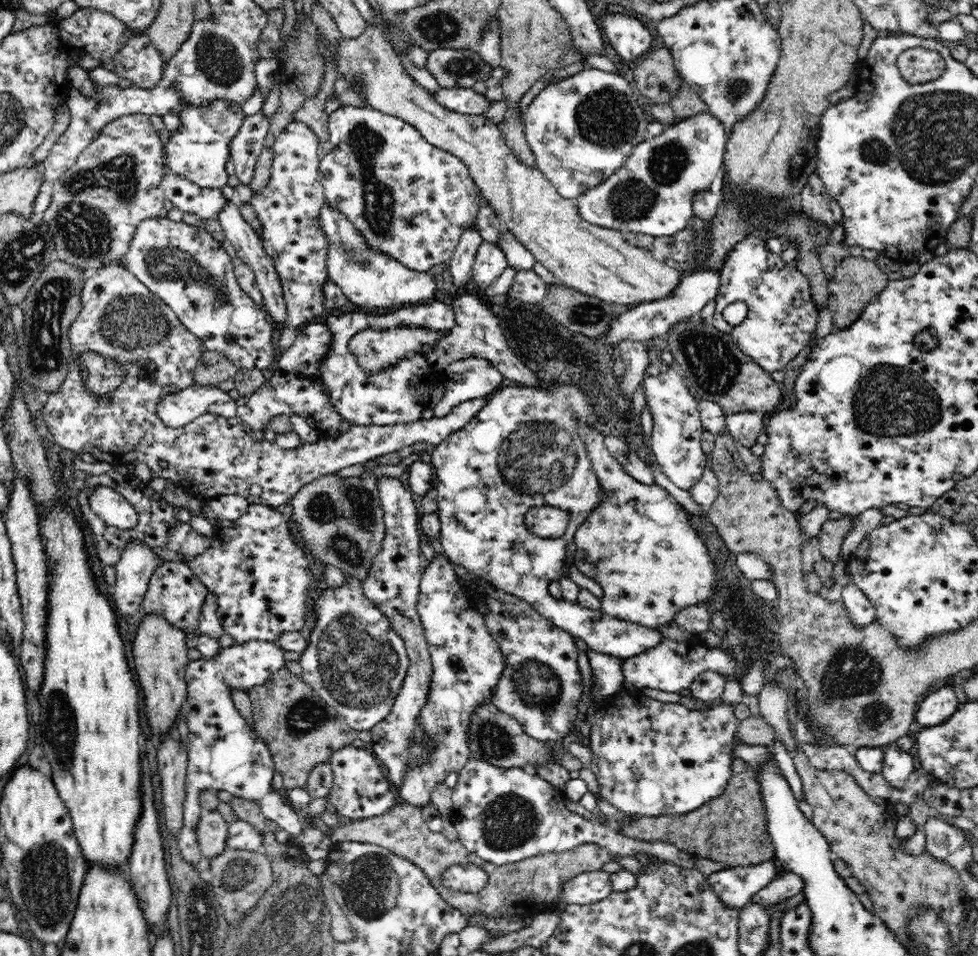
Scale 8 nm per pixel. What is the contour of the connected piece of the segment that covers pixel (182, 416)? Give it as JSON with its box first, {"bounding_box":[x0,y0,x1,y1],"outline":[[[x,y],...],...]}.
{"bounding_box":[156,384,236,428],"outline":[[[194,384],[178,393],[162,394],[156,404],[156,415],[168,427],[180,428],[191,425],[202,414],[212,413],[232,419],[236,417],[236,401],[228,392],[217,386]]]}

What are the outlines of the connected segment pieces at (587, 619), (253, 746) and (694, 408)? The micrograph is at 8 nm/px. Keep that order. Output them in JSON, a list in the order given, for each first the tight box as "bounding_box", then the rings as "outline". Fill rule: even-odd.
[{"bounding_box":[430,381,662,658],"outline":[[[556,381],[550,383],[548,390],[506,383],[488,397],[480,412],[464,428],[449,433],[440,444],[430,449],[431,465],[437,476],[435,489],[441,524],[440,542],[451,562],[460,564],[495,590],[524,599],[558,628],[584,640],[588,648],[602,655],[632,658],[656,645],[662,633],[638,623],[617,619],[601,608],[585,609],[575,601],[556,599],[548,593],[548,584],[564,568],[566,546],[574,538],[576,524],[582,524],[592,511],[607,500],[606,491],[599,483],[584,448],[584,441],[577,434],[578,423],[585,428],[590,423],[596,425],[598,422],[588,402],[588,395],[584,395],[580,387],[560,386]],[[544,506],[570,512],[570,524],[566,524],[568,530],[566,534],[562,533],[560,540],[544,540],[544,537],[538,538],[538,535],[528,532],[525,521],[527,512]]]},{"bounding_box":[177,640,304,867],"outline":[[[248,640],[244,644],[221,647],[209,659],[202,657],[189,661],[185,668],[187,702],[182,716],[190,730],[186,742],[188,780],[183,825],[178,833],[177,842],[184,859],[194,867],[202,856],[196,826],[200,814],[200,794],[204,790],[226,790],[232,796],[257,802],[264,816],[268,820],[274,820],[282,830],[289,832],[293,841],[301,835],[304,828],[301,812],[288,803],[283,791],[277,792],[272,789],[275,774],[272,753],[240,715],[232,698],[232,690],[243,690],[247,685],[260,685],[268,680],[272,673],[284,669],[286,659],[283,651],[272,641]]]},{"bounding_box":[643,362,706,490],"outline":[[[654,362],[646,368],[643,376],[644,392],[647,402],[647,407],[650,409],[653,418],[653,430],[651,434],[651,450],[655,456],[655,460],[660,464],[664,474],[682,490],[689,490],[694,486],[694,483],[702,476],[702,472],[706,470],[706,453],[700,446],[702,440],[702,432],[705,428],[702,424],[698,401],[690,392],[690,387],[687,385],[685,377],[677,368],[672,368],[664,362]]]}]

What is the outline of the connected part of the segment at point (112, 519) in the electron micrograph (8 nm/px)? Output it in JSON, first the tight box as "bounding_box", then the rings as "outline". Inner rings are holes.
{"bounding_box":[87,483,138,530],"outline":[[[100,483],[87,491],[90,508],[105,524],[124,530],[138,524],[136,510],[117,490]]]}

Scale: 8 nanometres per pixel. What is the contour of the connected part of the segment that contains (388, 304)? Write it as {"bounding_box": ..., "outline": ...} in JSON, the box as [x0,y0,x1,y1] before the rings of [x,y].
{"bounding_box":[317,199,439,312],"outline":[[[326,199],[321,202],[317,213],[318,226],[328,240],[326,258],[327,274],[348,299],[351,307],[370,312],[392,308],[393,305],[417,304],[435,300],[439,286],[434,275],[429,272],[416,272],[404,267],[396,258],[384,255],[375,246],[360,237],[360,232],[354,229],[347,215],[338,208],[332,207]]]}

